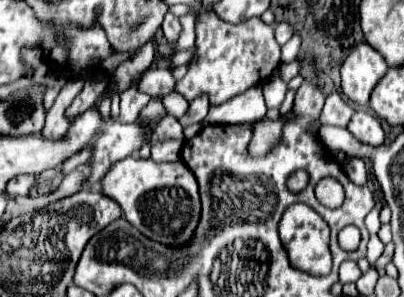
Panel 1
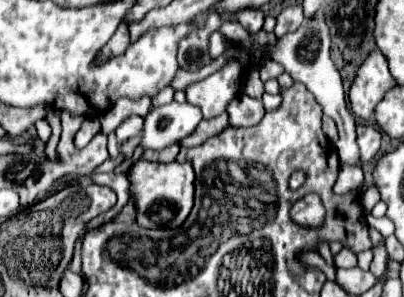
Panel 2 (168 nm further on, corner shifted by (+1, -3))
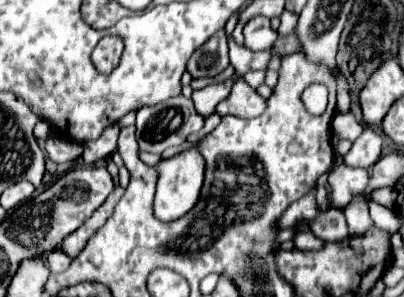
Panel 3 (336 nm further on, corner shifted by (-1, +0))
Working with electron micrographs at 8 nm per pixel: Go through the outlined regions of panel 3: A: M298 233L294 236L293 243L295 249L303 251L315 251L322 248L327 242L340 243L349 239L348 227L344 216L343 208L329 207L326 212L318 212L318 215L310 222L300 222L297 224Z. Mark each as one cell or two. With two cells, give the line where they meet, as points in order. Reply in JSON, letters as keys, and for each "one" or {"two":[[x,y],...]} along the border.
{"A":{"two":[[307,222],[306,227],[325,243]]}}

